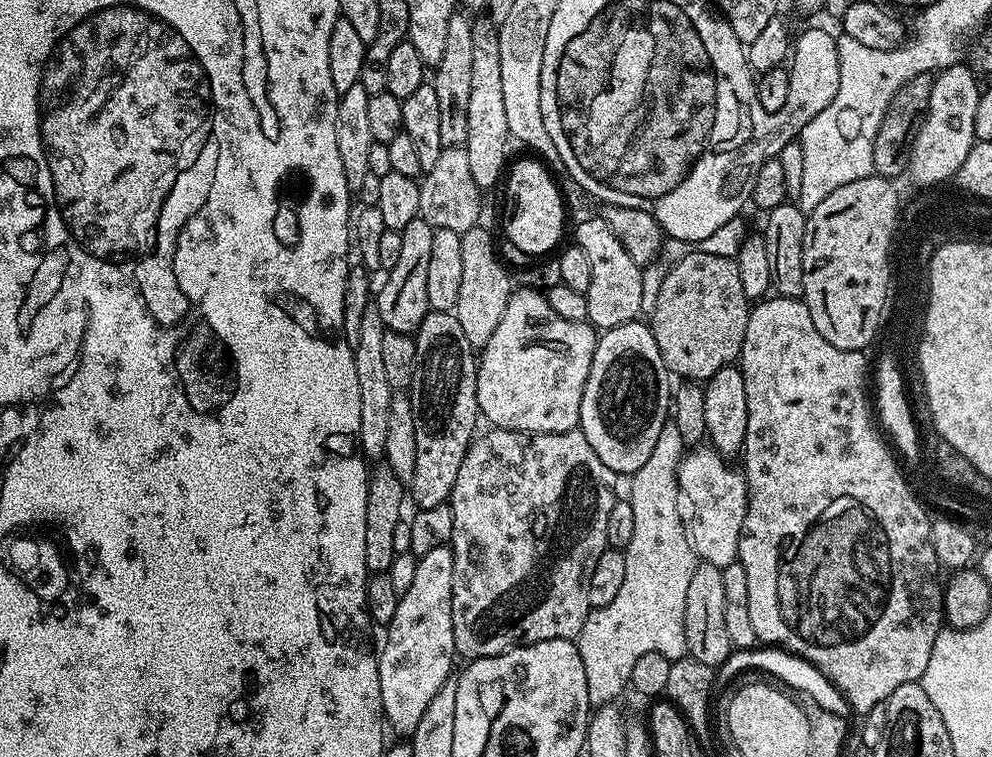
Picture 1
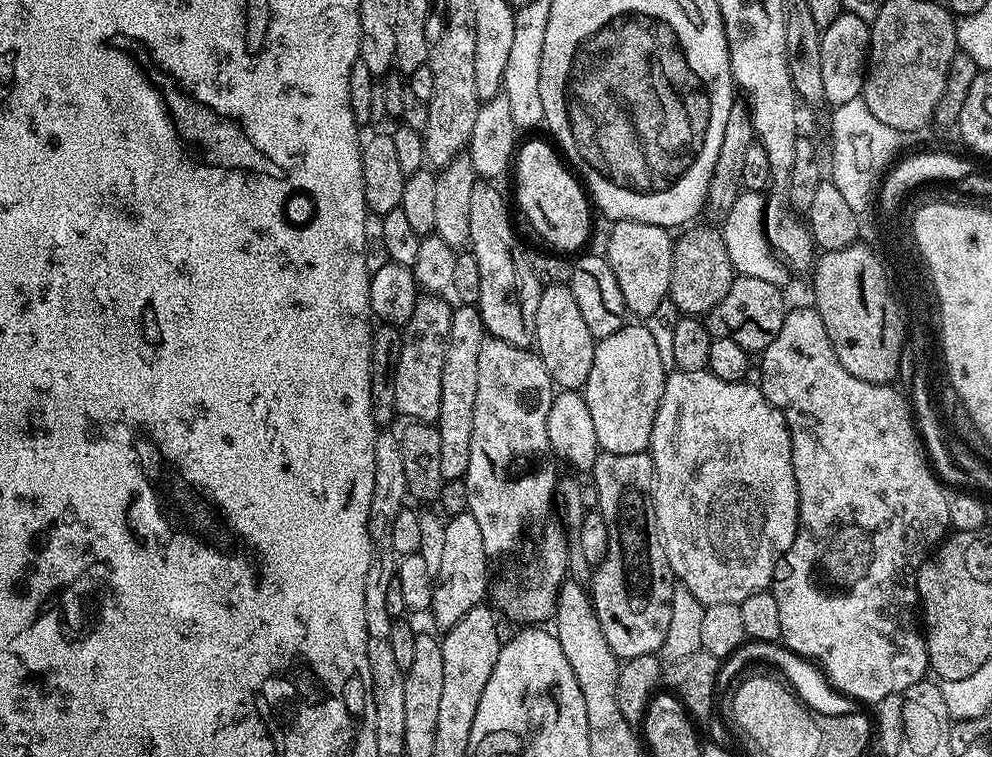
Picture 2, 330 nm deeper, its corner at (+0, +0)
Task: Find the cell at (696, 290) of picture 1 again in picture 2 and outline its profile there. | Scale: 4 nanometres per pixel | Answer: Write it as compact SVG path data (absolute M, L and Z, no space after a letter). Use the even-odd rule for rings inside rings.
M737 275L732 281L730 290L718 306L706 313L706 327L713 337L730 336L738 346L742 346L749 354L760 354L774 338L778 338L778 330L782 328L786 305L783 291L779 287L764 282L759 278Z

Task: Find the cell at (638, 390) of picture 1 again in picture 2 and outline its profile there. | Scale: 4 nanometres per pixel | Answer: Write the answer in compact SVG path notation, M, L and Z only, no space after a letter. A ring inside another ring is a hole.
M625 323L614 334L596 341L594 363L590 366L590 378L586 378L582 395L594 422L600 452L648 452L654 414L660 405L665 379L666 371L657 345L643 323Z

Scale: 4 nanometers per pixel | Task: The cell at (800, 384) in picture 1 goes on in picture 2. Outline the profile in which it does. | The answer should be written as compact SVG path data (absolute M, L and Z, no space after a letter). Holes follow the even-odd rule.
M815 307L796 308L793 312L792 309L785 311L782 328L778 330L778 338L774 338L774 342L770 342L770 346L764 348L759 360L758 387L764 397L779 412L783 412L786 418L788 437L792 443L796 513L800 519L796 524L794 542L782 557L783 571L773 579L770 585L774 602L778 604L780 640L790 651L815 661L824 675L828 677L832 687L837 688L839 692L852 697L857 702L865 700L868 706L874 706L879 700L886 698L886 694L903 694L910 686L925 679L929 671L928 648L924 645L922 628L918 623L916 573L920 571L933 549L949 535L949 493L944 492L945 485L937 476L922 447L922 440L917 433L909 401L903 395L900 397L892 384L862 382L862 378L854 378L850 370L846 370L837 362L834 346L830 346L830 338L826 334L826 326L822 326L822 318L816 313Z

